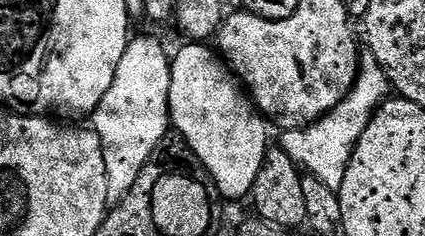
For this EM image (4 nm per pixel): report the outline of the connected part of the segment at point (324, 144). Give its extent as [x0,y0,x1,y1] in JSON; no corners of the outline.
[281,55,391,191]

